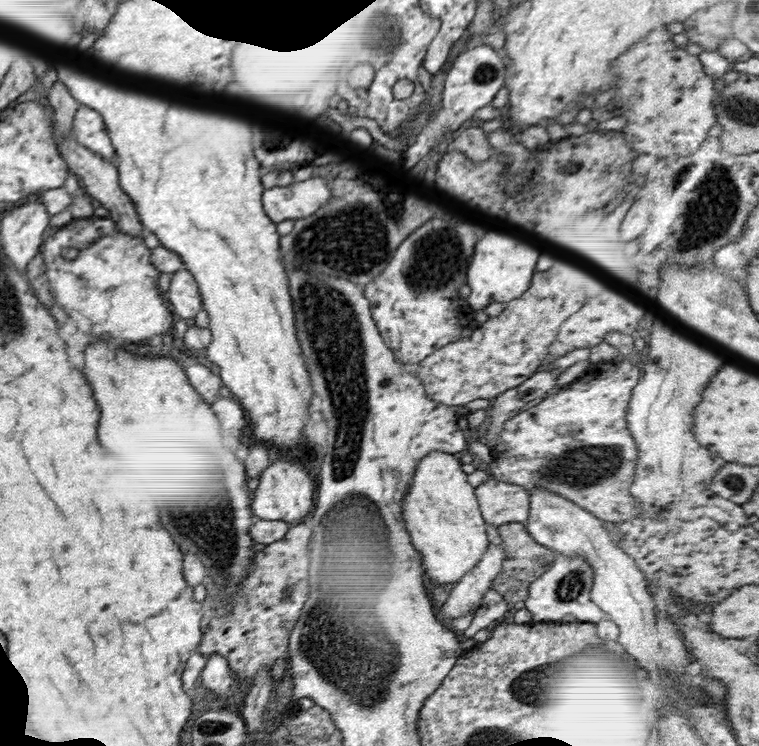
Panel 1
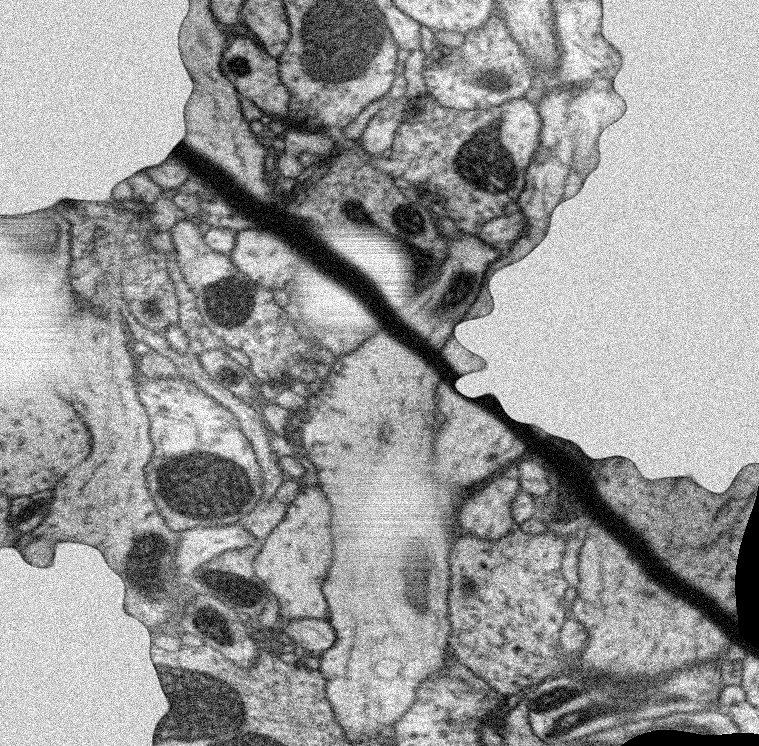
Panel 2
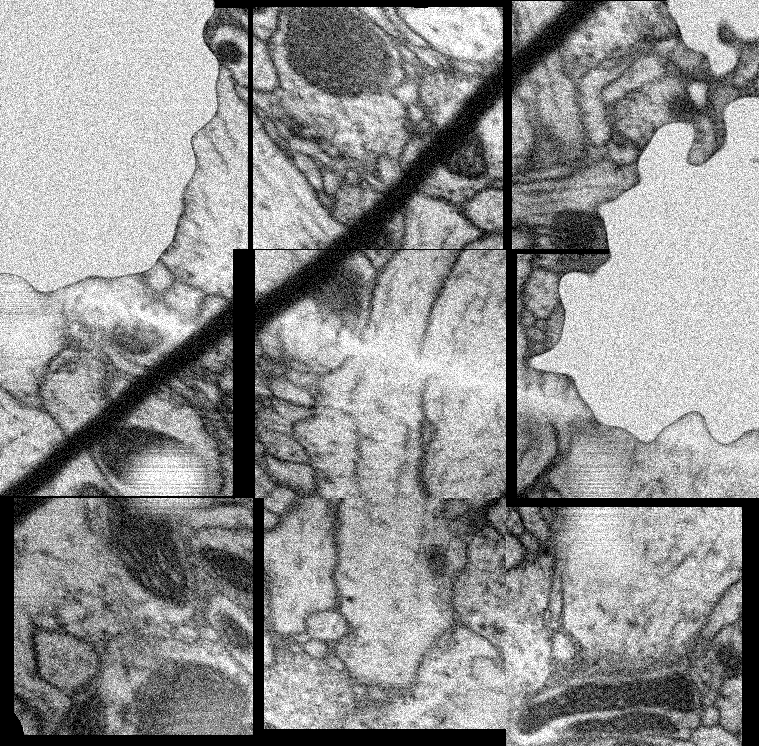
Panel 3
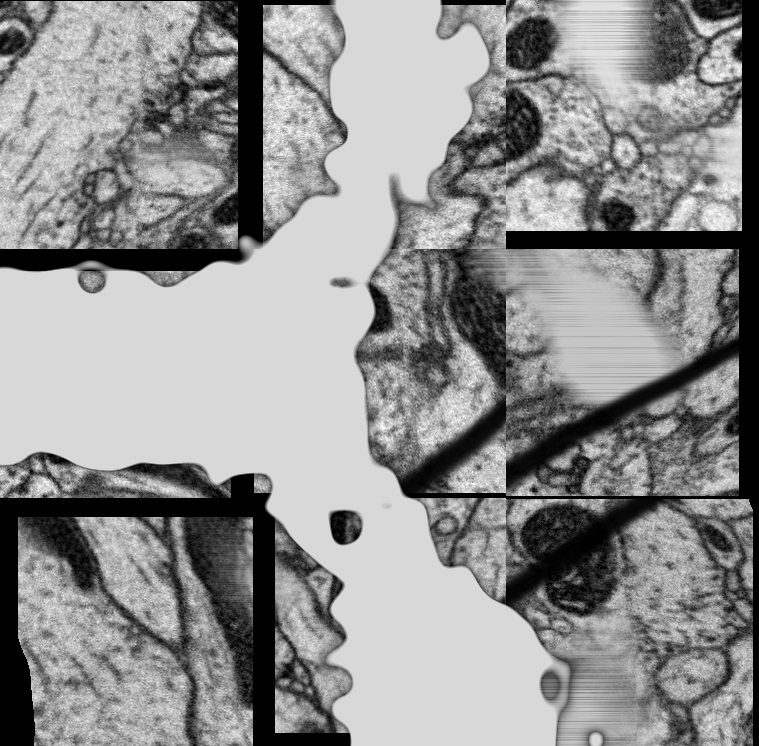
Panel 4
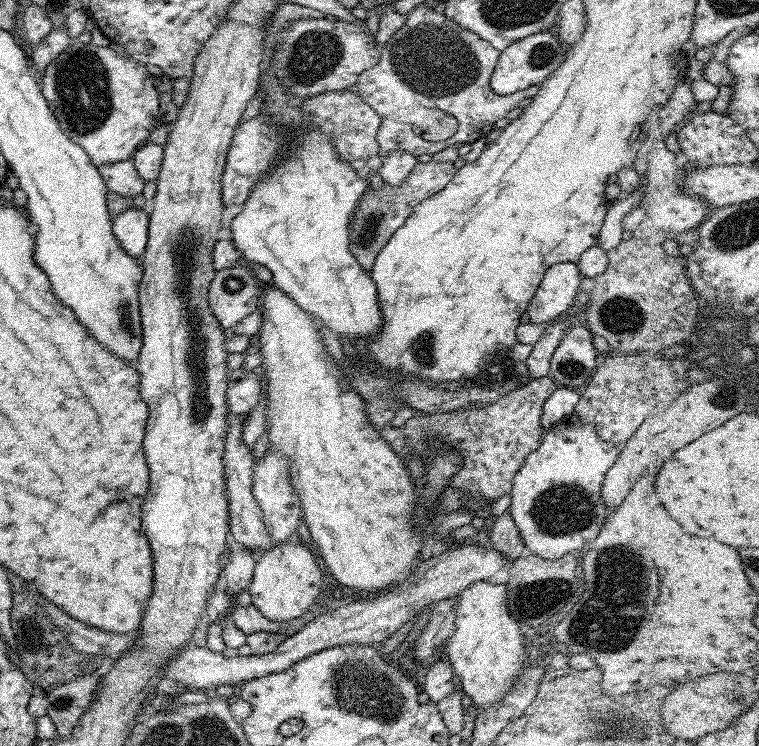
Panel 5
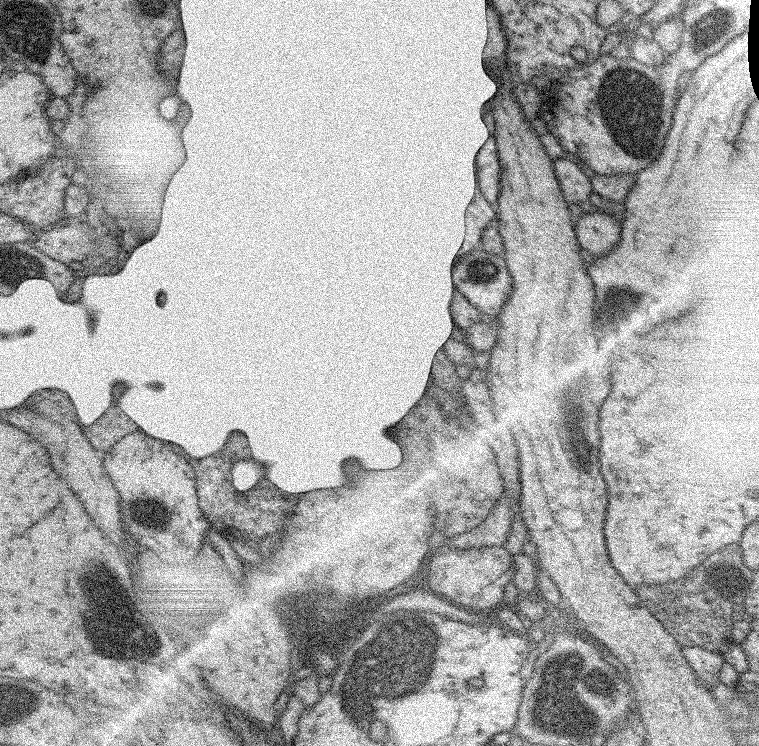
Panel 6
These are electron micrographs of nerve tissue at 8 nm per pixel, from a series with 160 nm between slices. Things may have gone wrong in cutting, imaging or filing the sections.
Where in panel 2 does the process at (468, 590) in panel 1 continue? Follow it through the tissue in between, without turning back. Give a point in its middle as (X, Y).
(314, 634)

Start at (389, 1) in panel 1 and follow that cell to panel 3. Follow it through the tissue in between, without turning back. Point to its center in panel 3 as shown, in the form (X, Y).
(332, 64)

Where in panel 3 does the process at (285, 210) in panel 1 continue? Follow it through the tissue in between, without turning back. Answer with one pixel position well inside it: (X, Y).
(606, 190)

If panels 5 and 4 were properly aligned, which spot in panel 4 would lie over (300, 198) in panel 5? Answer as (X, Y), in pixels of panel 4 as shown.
(544, 186)

